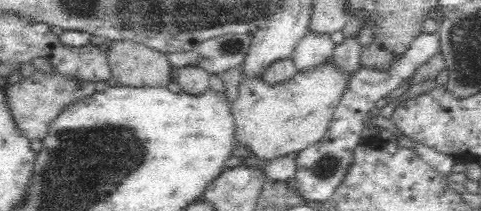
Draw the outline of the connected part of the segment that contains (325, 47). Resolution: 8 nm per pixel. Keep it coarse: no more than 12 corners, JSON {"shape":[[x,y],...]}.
{"shape":[[308,32],[294,48],[298,72],[329,63],[335,44],[330,35]]}

